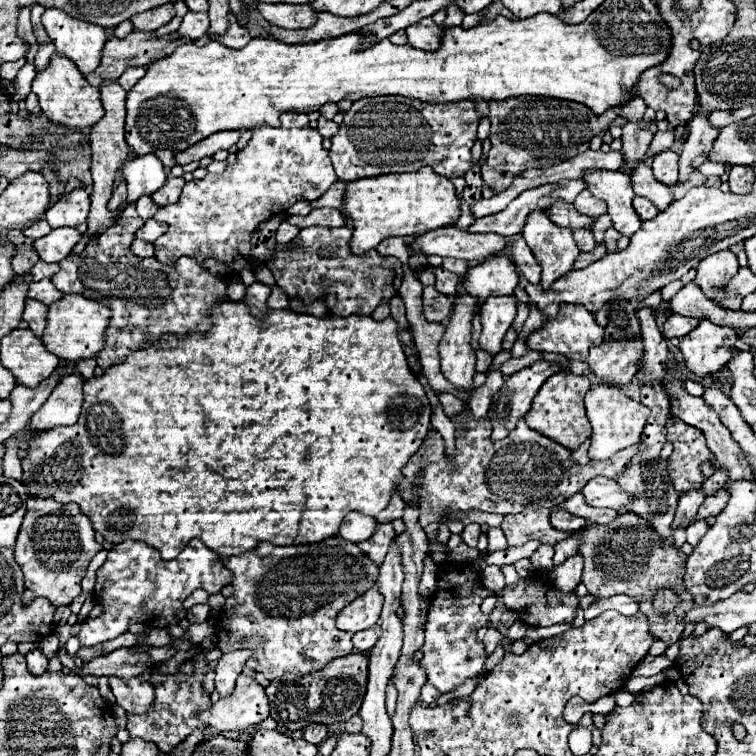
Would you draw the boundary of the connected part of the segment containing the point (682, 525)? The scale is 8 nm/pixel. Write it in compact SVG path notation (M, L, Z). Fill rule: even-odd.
M695 490L695 492L685 492L681 498L679 498L679 506L677 506L677 512L675 512L675 518L673 518L673 524L671 524L671 530L685 530L697 516L697 508L701 506L701 502L705 500L705 494L701 490Z

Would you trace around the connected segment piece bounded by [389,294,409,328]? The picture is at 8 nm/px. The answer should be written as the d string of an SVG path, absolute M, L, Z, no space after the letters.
M397 294L397 296L389 298L389 306L391 306L391 316L397 320L399 328L407 328L409 324L407 324L407 318L405 318L405 304L403 304L401 296Z

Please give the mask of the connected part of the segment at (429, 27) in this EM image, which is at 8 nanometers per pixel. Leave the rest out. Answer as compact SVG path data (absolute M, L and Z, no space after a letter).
M423 18L417 24L405 28L407 32L407 40L413 48L419 50L431 50L431 48L439 48L439 32L441 28L431 20L431 18Z

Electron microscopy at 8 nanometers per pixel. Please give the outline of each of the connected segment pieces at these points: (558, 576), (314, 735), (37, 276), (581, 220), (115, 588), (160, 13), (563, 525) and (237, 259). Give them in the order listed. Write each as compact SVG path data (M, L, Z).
M575 554L567 558L563 564L553 568L551 580L555 588L563 588L563 592L571 592L581 582L581 572L583 572L583 556Z
M313 722L313 724L307 726L303 732L305 732L303 738L305 738L307 742L317 744L317 746L327 738L327 726L325 726L325 724L315 724L315 722Z
M39 260L35 264L35 268L31 270L31 278L37 282L37 280L43 280L43 278L51 278L55 272L59 270L59 264L47 264L43 260Z
M557 200L553 202L549 208L545 208L547 216L551 218L551 222L555 222L557 226L563 226L563 228L591 228L593 224L593 218L587 218L583 214L579 214L575 210L573 204L565 202L565 200Z
M197 538L191 540L173 560L163 560L155 548L143 542L125 540L109 550L105 564L97 570L95 600L105 606L105 612L99 618L87 618L77 636L81 646L93 646L127 632L131 622L143 622L159 628L177 624L181 620L183 600L193 590L203 588L209 594L215 594L229 582L231 572L219 562L219 556Z
M163 4L163 6L157 6L153 10L147 10L143 14L135 14L131 18L135 30L141 30L141 32L153 32L157 30L159 26L167 24L171 18L175 16L175 10L173 10L173 4Z
M553 508L551 510L551 526L555 530L561 530L561 532L573 532L573 530L579 530L579 528L585 528L587 520L581 518L581 516L573 516L565 510L557 510Z
M285 112L281 116L281 124L279 126L255 126L253 136L249 140L249 144L237 152L237 162L227 166L223 174L207 174L203 180L191 180L183 186L181 198L171 204L171 206L163 206L157 210L157 214L153 216L159 222L167 222L169 230L153 242L155 246L155 256L157 260L163 260L165 264L175 262L177 256L171 256L171 248L173 252L181 254L181 256L191 256L197 262L203 262L205 258L217 258L221 262L227 264L227 270L231 278L239 278L239 268L247 266L249 270L255 270L259 264L255 264L253 260L249 260L249 238L253 234L253 230L267 218L271 218L273 214L279 214L287 208L291 208L297 200L305 198L305 200L317 200L319 196L323 196L329 186L337 180L337 174L333 170L333 164L329 160L327 150L323 148L323 140L321 134L309 126L309 118L307 114L301 112Z

